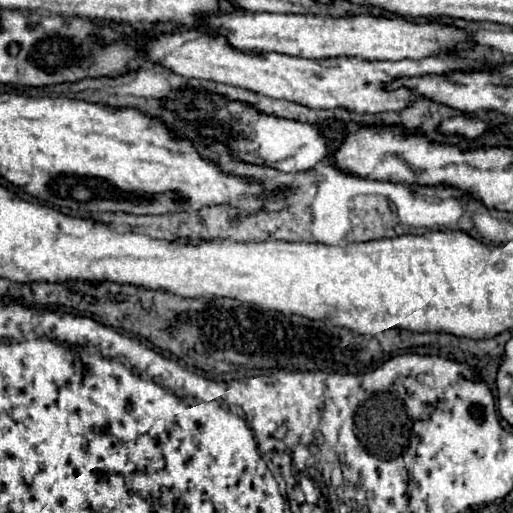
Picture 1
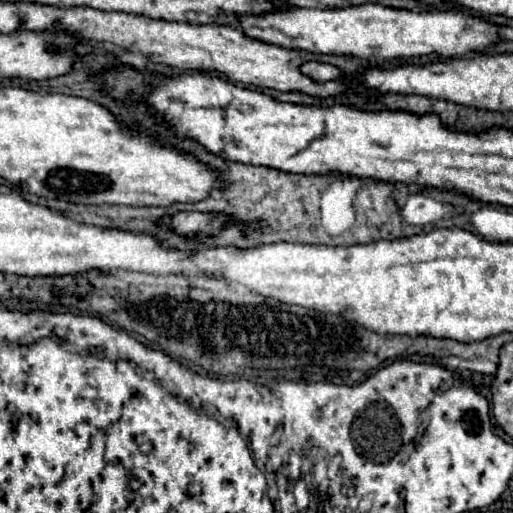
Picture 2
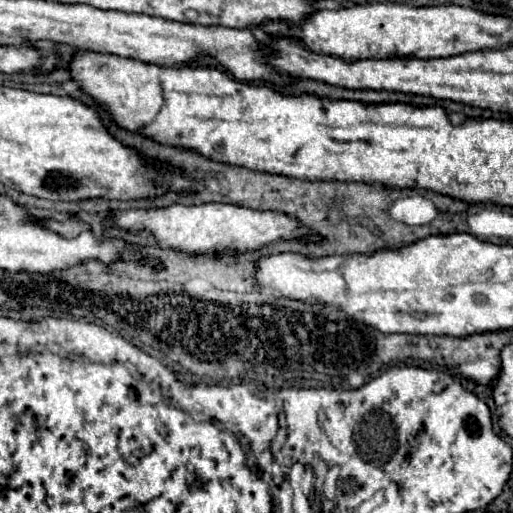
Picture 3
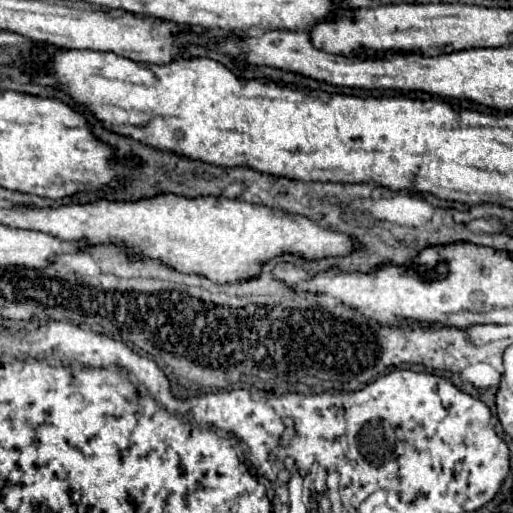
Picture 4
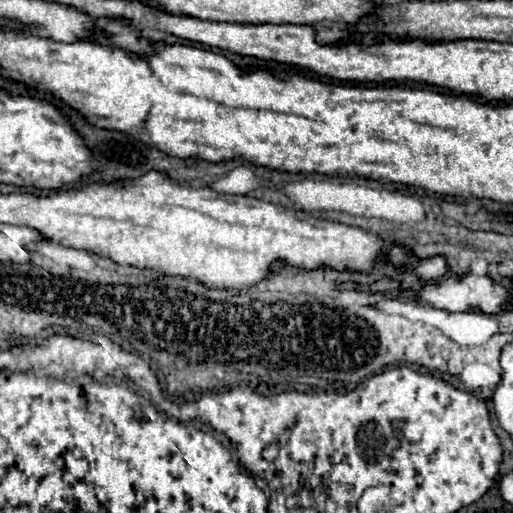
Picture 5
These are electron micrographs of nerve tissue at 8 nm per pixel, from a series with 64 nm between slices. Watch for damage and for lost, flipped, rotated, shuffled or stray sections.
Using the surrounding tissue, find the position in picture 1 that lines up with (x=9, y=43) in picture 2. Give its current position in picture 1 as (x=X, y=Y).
(x=2, y=47)

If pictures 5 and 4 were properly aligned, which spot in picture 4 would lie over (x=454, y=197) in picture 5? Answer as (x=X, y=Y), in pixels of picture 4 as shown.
(x=458, y=202)

